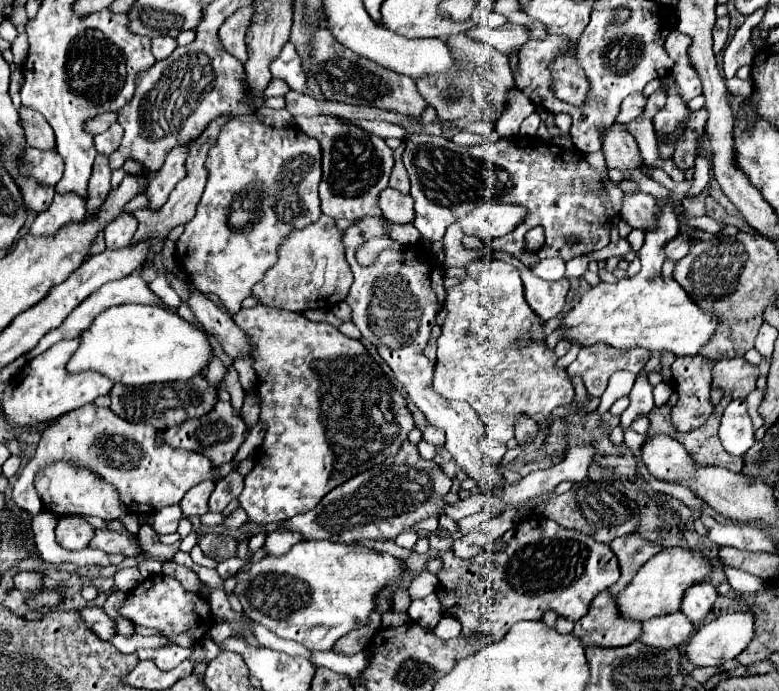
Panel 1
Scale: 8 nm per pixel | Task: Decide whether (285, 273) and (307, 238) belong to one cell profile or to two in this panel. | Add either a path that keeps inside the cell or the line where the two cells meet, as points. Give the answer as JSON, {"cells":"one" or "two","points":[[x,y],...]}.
{"cells":"one","points":[[293,256]]}

